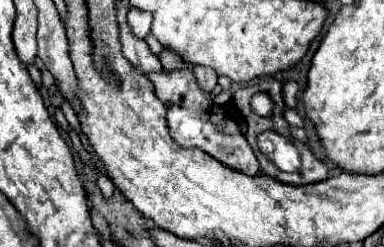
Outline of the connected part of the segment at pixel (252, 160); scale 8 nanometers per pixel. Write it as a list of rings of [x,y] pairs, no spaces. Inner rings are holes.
[[[184,63],[180,69],[174,71],[162,69],[160,73],[150,73],[146,77],[152,81],[156,97],[166,107],[170,135],[176,139],[180,147],[198,147],[234,171],[240,171],[244,175],[260,175],[258,159],[252,147],[248,145],[246,137],[242,135],[238,123],[230,119],[224,111],[216,111],[216,107],[212,107],[214,101],[210,93],[200,89],[198,81],[194,79],[190,63]]]

